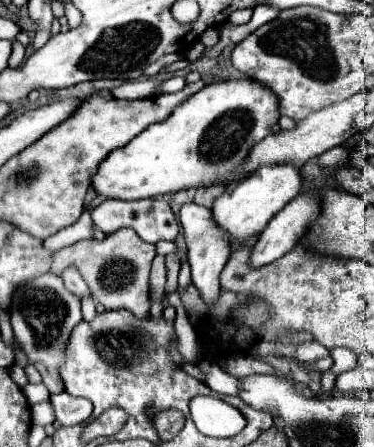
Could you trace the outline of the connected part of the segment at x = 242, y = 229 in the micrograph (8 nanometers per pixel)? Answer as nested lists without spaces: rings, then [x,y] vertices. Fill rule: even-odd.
[[[282,163],[282,167],[262,167],[262,171],[254,171],[254,175],[248,175],[246,179],[240,179],[238,183],[232,181],[224,195],[220,195],[214,201],[212,213],[214,221],[230,233],[230,239],[244,241],[250,235],[260,233],[268,221],[286,205],[290,203],[302,189],[302,169],[290,167],[288,163]]]

